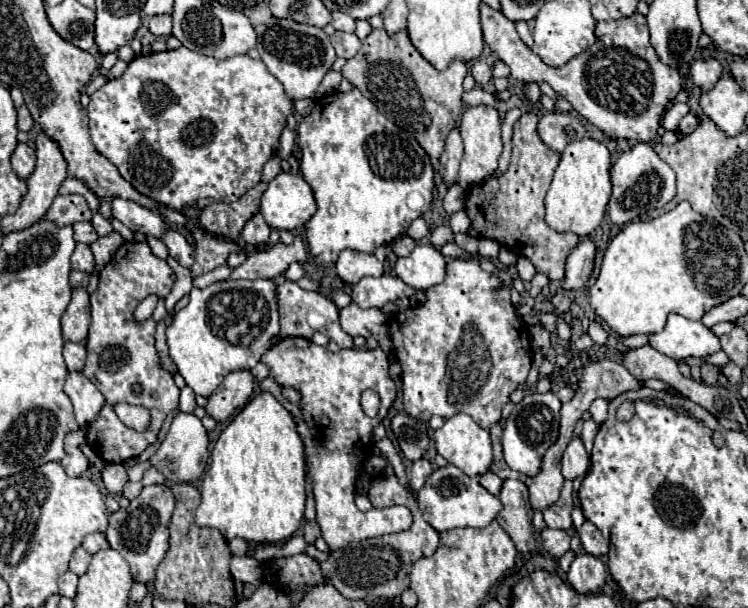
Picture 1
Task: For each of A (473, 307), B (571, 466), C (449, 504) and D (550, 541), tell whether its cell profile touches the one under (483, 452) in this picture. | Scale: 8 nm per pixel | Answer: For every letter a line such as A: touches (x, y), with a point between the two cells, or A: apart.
A: touches (471, 418)
B: apart
C: touches (462, 471)
D: apart

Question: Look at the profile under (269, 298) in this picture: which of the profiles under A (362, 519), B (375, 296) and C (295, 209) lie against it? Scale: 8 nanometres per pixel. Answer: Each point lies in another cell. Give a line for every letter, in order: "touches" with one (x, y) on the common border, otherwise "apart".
A: touches (265, 352)
B: apart
C: apart

